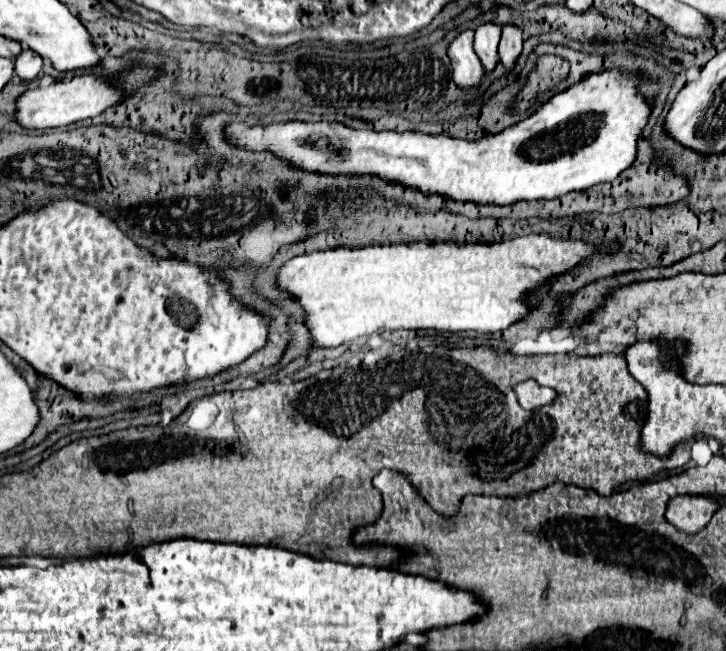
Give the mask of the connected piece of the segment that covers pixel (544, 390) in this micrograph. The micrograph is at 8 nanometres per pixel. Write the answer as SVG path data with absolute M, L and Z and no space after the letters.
M534 381L518 383L518 385L514 387L514 391L516 391L516 395L518 395L518 403L520 403L524 409L528 409L528 411L532 411L532 409L536 409L536 407L542 407L542 405L546 405L546 403L552 403L554 397L556 397L554 389L550 389L550 387L540 387L540 385L536 385Z

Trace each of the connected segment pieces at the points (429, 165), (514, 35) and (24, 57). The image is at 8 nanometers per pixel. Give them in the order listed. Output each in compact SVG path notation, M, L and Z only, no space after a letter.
M608 69L608 71L600 71L600 73L590 73L584 75L582 79L578 79L574 85L570 85L568 89L556 93L554 97L550 97L534 115L530 115L524 121L518 121L516 125L494 133L494 135L484 135L480 139L474 141L466 141L466 139L458 139L458 137L450 137L450 135L428 135L428 133L420 133L420 131L374 131L374 129L350 129L338 121L318 121L318 123L306 123L306 121L280 121L280 123L258 123L258 125L246 125L246 123L232 123L224 129L226 141L234 147L242 147L246 151L270 151L276 159L282 159L286 163L290 163L292 167L310 171L310 173L320 173L320 175L376 175L382 181L388 183L396 183L402 187L410 187L410 189L418 189L424 195L442 195L442 197L450 197L454 201L470 201L470 203L482 203L482 205L512 205L516 201L532 201L532 199L556 199L560 195L566 195L570 191L584 191L592 185L604 183L604 181L612 181L616 179L624 169L628 169L638 153L638 139L642 135L642 129L646 127L650 113L652 113L652 103L646 101L640 91L638 85L642 83L642 77L636 73L624 73L618 69Z
M504 25L500 45L498 45L498 55L506 69L514 67L520 51L522 51L522 29L516 25Z
M24 47L22 53L14 59L14 71L16 71L16 75L26 79L26 81L36 79L40 69L42 69L42 59L32 49L28 49L28 47Z

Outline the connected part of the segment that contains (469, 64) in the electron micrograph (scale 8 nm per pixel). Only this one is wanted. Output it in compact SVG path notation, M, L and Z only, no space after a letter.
M466 29L448 45L448 57L454 71L454 81L460 87L476 87L484 75L484 67L472 47L474 31Z

